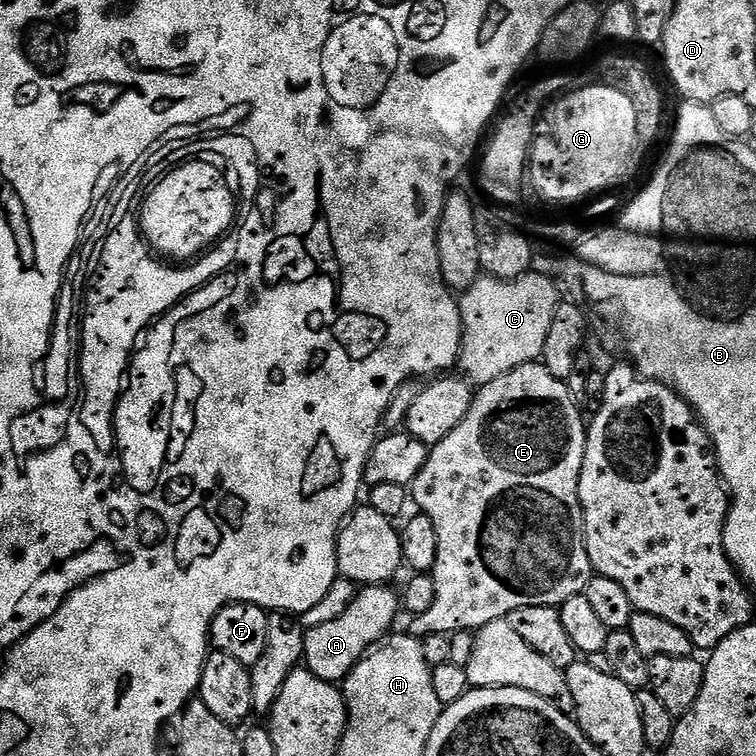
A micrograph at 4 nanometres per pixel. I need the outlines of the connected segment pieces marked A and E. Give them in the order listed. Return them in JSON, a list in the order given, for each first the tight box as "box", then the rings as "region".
[{"box":[303,584,402,685],"region":[[[369,584],[353,595],[344,613],[330,622],[322,622],[304,634],[303,667],[326,682],[339,685],[347,678],[365,652],[380,643],[393,631],[396,615],[401,615],[402,600],[388,584]]]},{"box":[410,362,594,638],"region":[[[543,362],[523,364],[506,374],[502,378],[494,378],[494,382],[479,385],[472,397],[470,410],[466,410],[466,418],[442,438],[442,442],[431,445],[428,457],[412,479],[410,485],[410,500],[417,504],[419,511],[434,522],[434,534],[438,534],[438,558],[431,570],[432,578],[432,605],[426,614],[411,617],[411,635],[423,638],[430,634],[451,634],[454,632],[472,632],[479,630],[495,620],[507,618],[514,610],[522,610],[522,606],[550,606],[557,607],[566,598],[583,596],[590,578],[594,575],[590,554],[586,554],[584,541],[584,515],[580,505],[580,475],[582,462],[586,454],[588,430],[586,416],[580,413],[581,405],[571,396],[565,381],[554,378],[550,370],[546,370]]]}]

